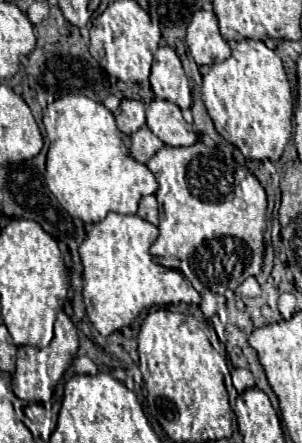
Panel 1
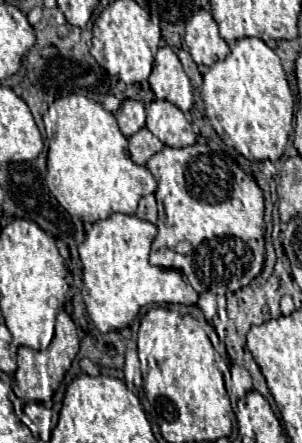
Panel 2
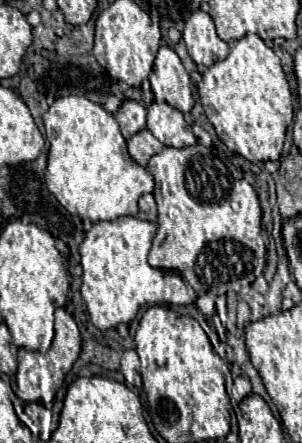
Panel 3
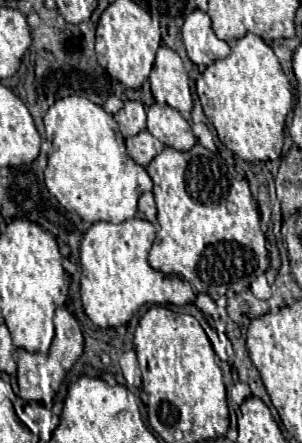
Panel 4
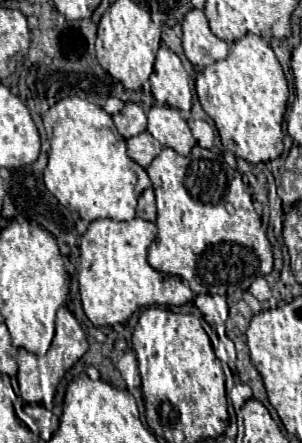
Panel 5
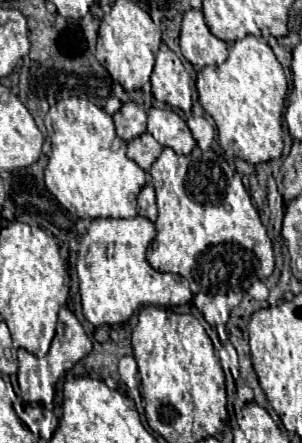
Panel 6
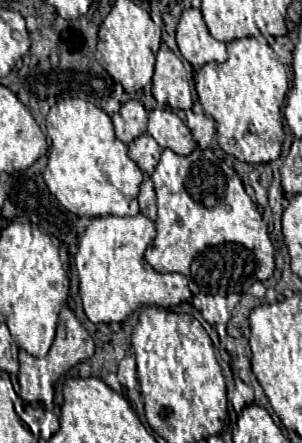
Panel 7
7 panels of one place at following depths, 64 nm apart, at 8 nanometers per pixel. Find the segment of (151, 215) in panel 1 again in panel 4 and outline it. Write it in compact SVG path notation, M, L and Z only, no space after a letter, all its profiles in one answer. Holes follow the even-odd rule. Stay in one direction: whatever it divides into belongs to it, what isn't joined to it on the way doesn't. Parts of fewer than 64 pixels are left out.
M144 192L138 200L138 218L144 218L152 224L157 223L157 209L152 192Z

